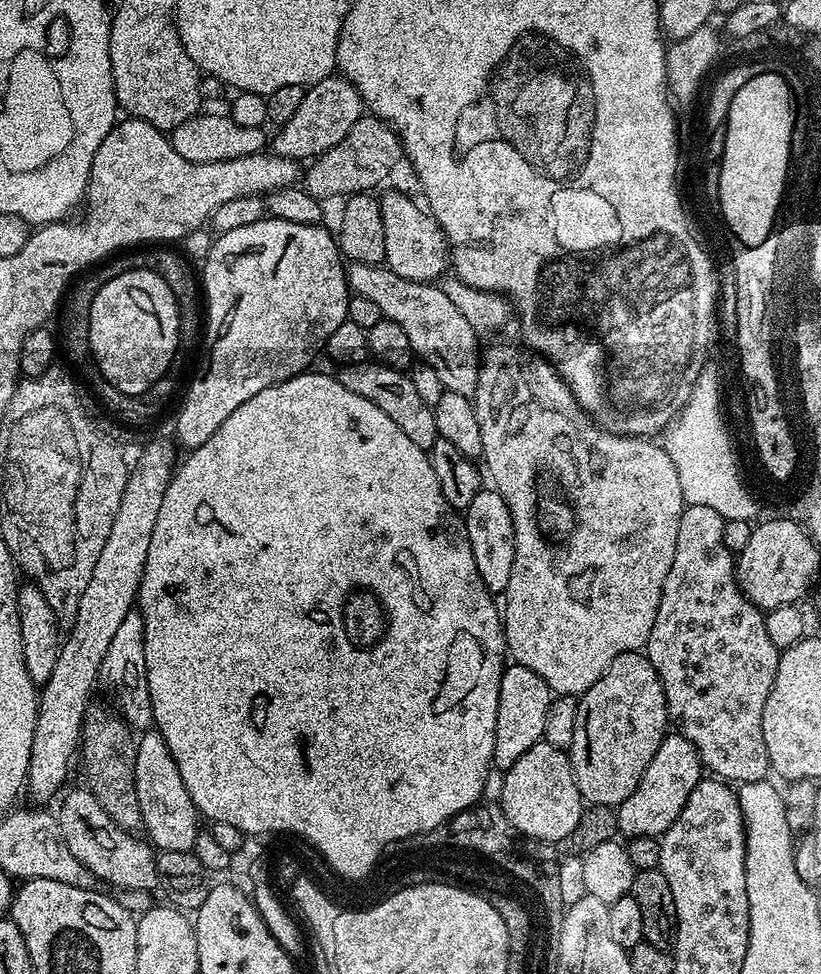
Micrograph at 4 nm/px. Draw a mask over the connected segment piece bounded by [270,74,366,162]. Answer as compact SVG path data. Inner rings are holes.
M339 74L327 76L305 91L302 103L290 117L290 122L279 125L277 132L280 133L270 140L271 151L287 160L311 162L326 150L338 146L338 142L350 134L350 126L354 126L365 112L364 102L351 82Z

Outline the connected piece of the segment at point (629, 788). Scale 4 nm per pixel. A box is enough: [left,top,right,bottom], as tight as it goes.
[570,651,670,809]

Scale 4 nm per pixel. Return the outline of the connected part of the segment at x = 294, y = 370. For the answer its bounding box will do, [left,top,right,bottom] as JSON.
[175,218,350,450]

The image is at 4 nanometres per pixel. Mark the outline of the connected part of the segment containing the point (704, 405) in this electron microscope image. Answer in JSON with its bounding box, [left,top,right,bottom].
[662,368,754,521]

